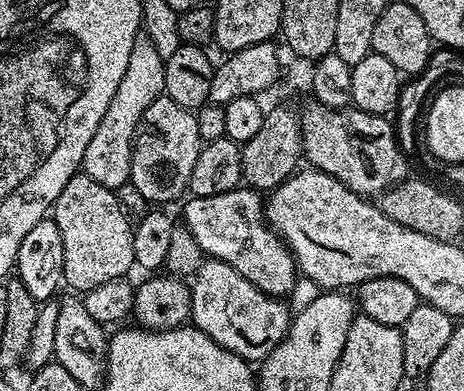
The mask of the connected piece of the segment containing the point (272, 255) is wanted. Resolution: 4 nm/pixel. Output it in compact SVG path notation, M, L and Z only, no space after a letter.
M239 186L230 192L218 193L216 196L189 197L184 204L183 223L207 257L230 264L250 284L269 296L284 298L289 295L298 279L296 259L289 247L267 223L267 218L264 215L266 204L259 191L248 186Z

